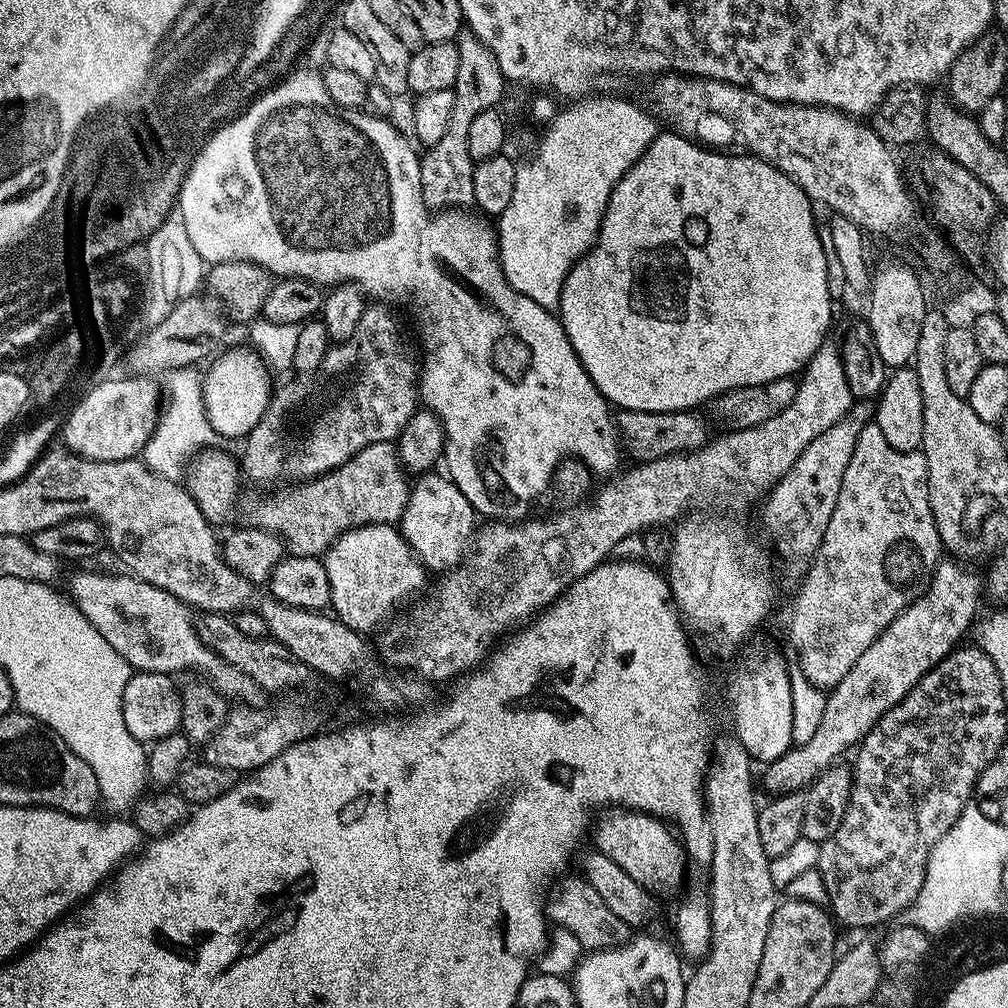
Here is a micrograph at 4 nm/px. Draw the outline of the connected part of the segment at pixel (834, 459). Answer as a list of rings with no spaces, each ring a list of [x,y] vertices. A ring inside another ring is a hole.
[[[853,403],[852,409],[830,430],[822,430],[802,454],[798,454],[798,462],[790,466],[790,470],[777,484],[772,485],[767,493],[768,501],[760,512],[760,524],[766,535],[772,539],[780,560],[784,563],[784,576],[793,582],[803,580],[808,566],[820,550],[820,544],[826,534],[826,526],[830,522],[830,514],[834,514],[834,506],[838,502],[838,490],[842,490],[842,474],[846,474],[846,466],[850,466],[850,458],[854,458],[854,446],[858,446],[858,434],[873,419],[874,408],[871,403]]]

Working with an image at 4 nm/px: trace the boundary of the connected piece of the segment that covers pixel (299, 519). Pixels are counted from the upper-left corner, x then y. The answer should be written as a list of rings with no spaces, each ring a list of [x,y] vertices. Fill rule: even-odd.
[[[387,440],[358,450],[358,454],[342,462],[333,472],[315,476],[284,491],[288,492],[281,494],[277,504],[261,506],[259,527],[283,537],[291,555],[320,558],[346,530],[367,524],[395,525],[406,510],[410,476],[400,463],[395,443]]]

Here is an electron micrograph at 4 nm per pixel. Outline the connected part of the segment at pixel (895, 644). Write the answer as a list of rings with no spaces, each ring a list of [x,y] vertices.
[[[944,558],[928,588],[916,597],[894,622],[854,662],[854,666],[827,693],[822,723],[810,742],[789,747],[764,772],[764,788],[768,794],[798,792],[812,783],[832,765],[847,748],[855,749],[872,725],[884,716],[922,679],[924,673],[961,643],[960,635],[972,624],[982,596],[982,576],[972,568],[963,568],[956,558]]]

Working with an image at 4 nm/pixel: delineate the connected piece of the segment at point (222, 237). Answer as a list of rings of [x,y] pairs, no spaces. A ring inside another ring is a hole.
[[[293,71],[267,92],[261,92],[242,115],[217,127],[196,155],[192,169],[184,175],[178,197],[178,218],[186,226],[186,234],[190,234],[190,242],[194,242],[194,250],[198,250],[205,265],[249,260],[276,278],[297,276],[321,286],[357,284],[373,301],[387,302],[392,306],[401,304],[408,311],[409,318],[416,323],[416,332],[420,335],[422,359],[419,361],[419,399],[427,411],[434,413],[444,423],[443,467],[448,467],[447,475],[458,486],[458,490],[466,494],[470,506],[481,517],[488,516],[484,518],[492,522],[516,522],[527,517],[529,512],[524,504],[538,499],[547,490],[548,483],[553,483],[557,466],[569,458],[582,461],[588,471],[597,477],[615,473],[622,453],[617,417],[608,399],[601,394],[598,386],[594,386],[590,374],[586,374],[574,346],[570,346],[570,338],[560,324],[559,315],[538,306],[538,302],[530,302],[526,294],[518,294],[518,290],[506,282],[498,259],[498,236],[493,225],[491,228],[488,225],[491,223],[483,215],[472,210],[440,210],[430,214],[422,198],[420,156],[412,149],[413,141],[408,141],[390,121],[371,116],[368,110],[337,110],[326,90],[323,75],[319,71],[300,71]],[[512,496],[520,504],[512,504]]]

